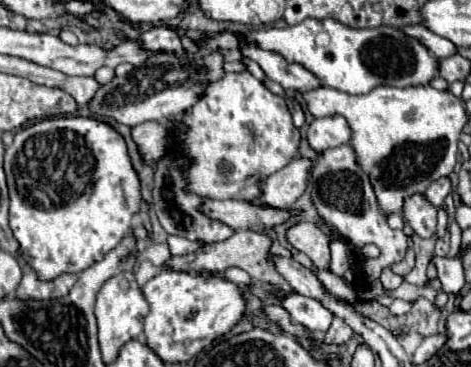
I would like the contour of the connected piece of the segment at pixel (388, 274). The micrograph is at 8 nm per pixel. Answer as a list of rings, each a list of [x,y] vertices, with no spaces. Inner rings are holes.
[[[385,269],[385,271],[381,273],[381,279],[379,279],[379,281],[383,283],[383,287],[385,287],[387,291],[393,291],[393,289],[397,289],[397,287],[403,283],[403,277],[395,275],[391,269]]]

